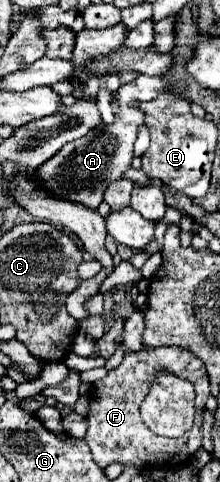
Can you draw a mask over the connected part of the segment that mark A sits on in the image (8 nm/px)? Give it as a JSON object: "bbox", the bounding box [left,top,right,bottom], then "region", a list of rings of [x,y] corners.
{"bbox":[37,74,177,208],"region":[[[139,74],[135,82],[119,88],[119,114],[111,126],[95,130],[95,134],[87,134],[87,138],[79,138],[63,146],[59,154],[49,158],[45,164],[37,168],[37,178],[47,186],[47,190],[55,190],[55,194],[63,194],[63,198],[71,198],[71,202],[83,202],[85,206],[97,208],[103,200],[105,188],[123,178],[123,172],[131,166],[133,160],[133,142],[137,138],[137,128],[143,124],[143,114],[131,106],[135,100],[153,100],[161,92],[177,94],[175,86],[171,86],[163,76],[147,76]]]}

